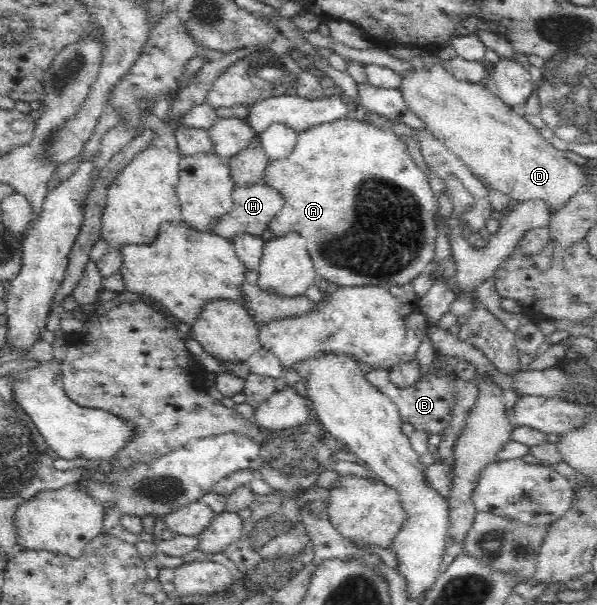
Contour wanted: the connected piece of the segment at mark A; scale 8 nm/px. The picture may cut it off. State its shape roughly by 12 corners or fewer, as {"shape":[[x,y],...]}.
{"shape":[[349,115],[298,133],[268,228],[318,280],[429,271],[436,198],[394,130]]}

